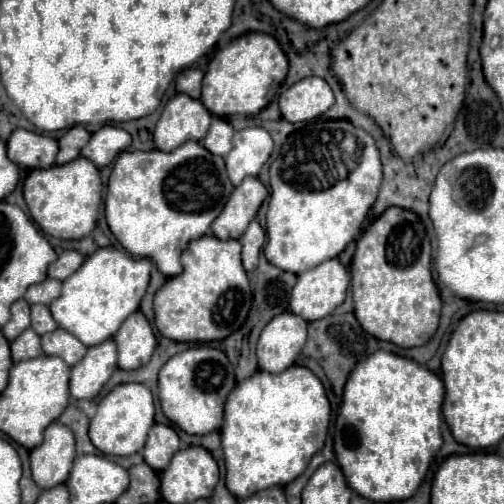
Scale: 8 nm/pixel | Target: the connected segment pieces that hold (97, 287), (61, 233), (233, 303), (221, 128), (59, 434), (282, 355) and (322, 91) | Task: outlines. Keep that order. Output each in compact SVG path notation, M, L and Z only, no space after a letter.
M104 247L86 257L82 267L64 279L62 295L52 301L50 313L58 327L78 335L86 347L112 339L120 323L138 309L150 281L152 263L146 257L134 257L114 247Z
M86 157L48 169L34 169L23 183L23 197L29 216L43 234L58 239L82 239L96 227L102 201L100 171Z
M204 235L200 239L192 239L182 253L184 271L176 277L170 277L154 295L154 323L158 331L172 341L220 341L230 337L234 331L242 327L248 317L252 305L252 291L248 273L242 267L242 245L238 239L218 239L214 235Z
M212 117L208 135L202 139L202 145L204 145L210 153L224 157L226 153L230 153L232 135L234 135L234 129L232 129L232 125L230 125L226 119L222 119L222 117Z
M50 423L44 431L44 441L30 451L32 479L38 487L50 489L68 479L74 463L74 435L62 423Z
M290 311L276 315L264 327L256 345L260 369L268 373L282 373L290 367L306 343L306 333L308 323L302 317Z
M304 77L280 93L280 111L290 123L314 119L332 105L334 93L322 77Z

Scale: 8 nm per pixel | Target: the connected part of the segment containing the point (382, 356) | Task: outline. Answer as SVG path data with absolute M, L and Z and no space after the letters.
M376 351L370 355L370 359L357 363L344 387L342 407L334 431L334 453L346 475L346 481L358 495L378 503L390 503L404 501L416 493L422 479L426 477L432 457L442 447L440 425L444 393L446 389L442 379L412 359L388 351Z

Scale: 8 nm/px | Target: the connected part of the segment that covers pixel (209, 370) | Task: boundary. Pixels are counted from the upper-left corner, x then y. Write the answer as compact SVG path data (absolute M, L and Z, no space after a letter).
M200 345L176 353L160 369L158 399L164 415L172 423L176 423L182 431L190 435L204 435L210 431L220 431L224 403L234 385L236 385L234 369L224 351Z

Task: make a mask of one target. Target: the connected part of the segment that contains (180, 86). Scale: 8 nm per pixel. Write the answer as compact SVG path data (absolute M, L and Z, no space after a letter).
M184 69L178 73L176 77L176 91L178 93L186 93L194 99L200 99L200 85L202 85L202 77L204 73L200 69Z

